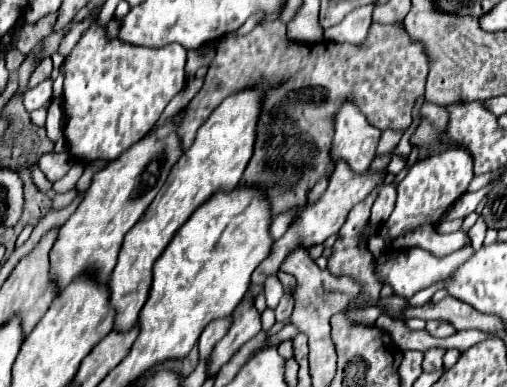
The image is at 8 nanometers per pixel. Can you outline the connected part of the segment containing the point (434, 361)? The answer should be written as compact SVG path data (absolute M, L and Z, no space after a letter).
M434 347L430 351L424 353L424 361L422 361L422 369L424 371L438 371L442 369L442 357L444 357L446 349L440 349L440 347Z

